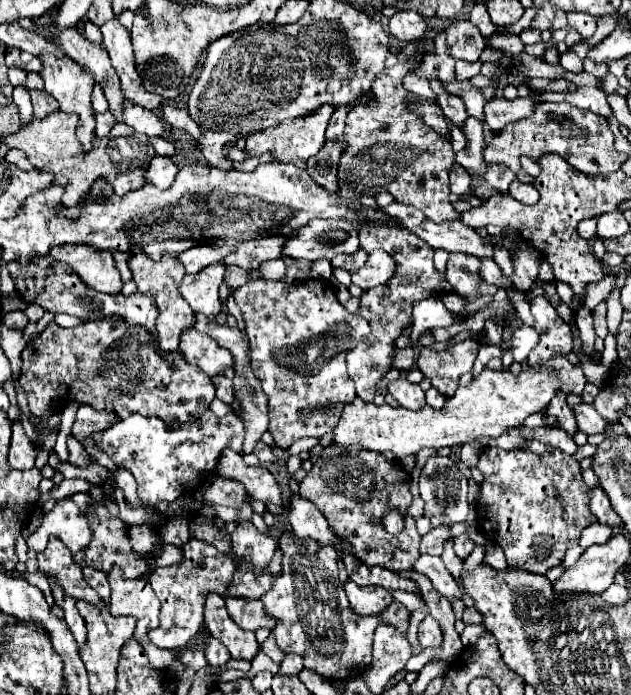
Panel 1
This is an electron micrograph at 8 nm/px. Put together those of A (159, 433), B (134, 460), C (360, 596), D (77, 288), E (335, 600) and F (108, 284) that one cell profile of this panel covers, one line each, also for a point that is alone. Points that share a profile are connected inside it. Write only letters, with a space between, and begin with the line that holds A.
A B
C
D
E
F

